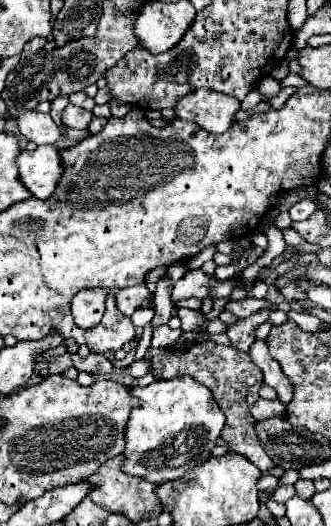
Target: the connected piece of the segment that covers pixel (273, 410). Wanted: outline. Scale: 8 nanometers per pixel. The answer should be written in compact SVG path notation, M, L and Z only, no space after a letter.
M258 398L254 406L250 406L250 414L254 420L262 422L274 416L286 416L286 406L280 404L280 400L262 400Z

